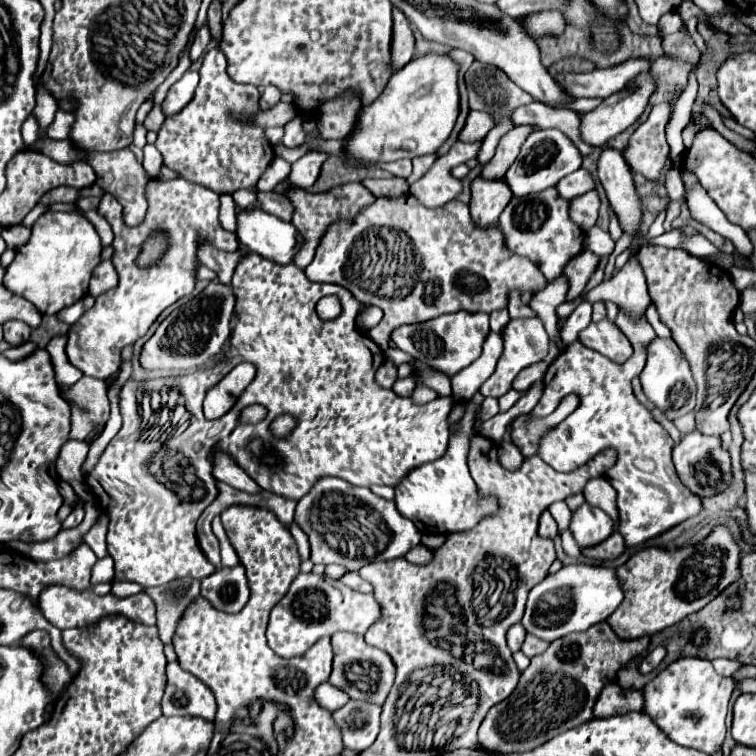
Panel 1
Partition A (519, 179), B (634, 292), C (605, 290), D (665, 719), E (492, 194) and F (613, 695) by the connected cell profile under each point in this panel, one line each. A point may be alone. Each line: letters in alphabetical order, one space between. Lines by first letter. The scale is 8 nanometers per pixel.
A
B C
D
E
F

